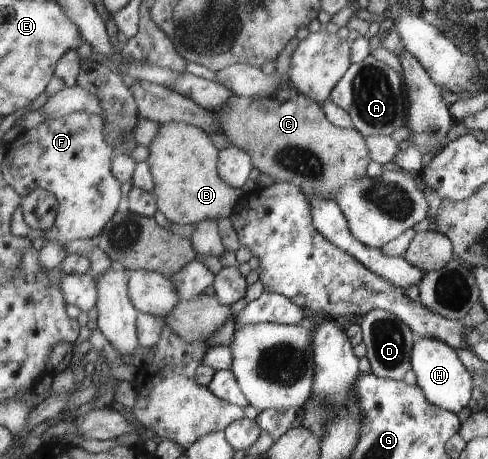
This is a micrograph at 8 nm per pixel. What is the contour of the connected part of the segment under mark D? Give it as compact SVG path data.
M373 309L361 322L364 334L364 344L367 348L366 357L371 366L371 372L377 376L403 381L405 375L412 370L412 348L417 336L396 314Z

